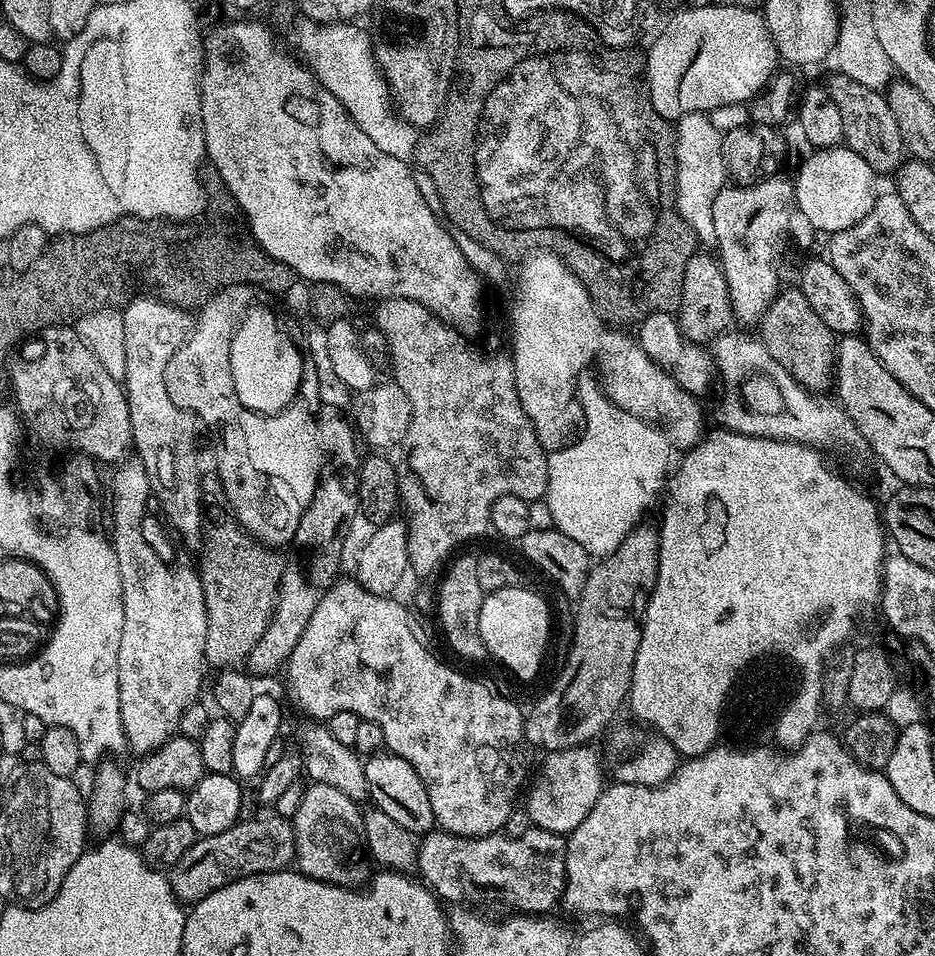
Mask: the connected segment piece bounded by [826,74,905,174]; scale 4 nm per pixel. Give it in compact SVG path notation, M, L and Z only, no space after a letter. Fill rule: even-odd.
M829 75L826 87L834 106L838 106L838 115L842 118L844 131L843 143L858 154L872 168L873 173L895 173L902 163L902 153L905 151L894 113L887 104L883 91L876 91L869 86L854 82L853 78L842 75Z

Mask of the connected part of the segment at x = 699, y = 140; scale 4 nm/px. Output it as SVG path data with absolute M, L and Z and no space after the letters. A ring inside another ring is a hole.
M691 112L680 117L675 125L676 147L674 149L676 206L681 218L692 227L697 241L715 241L714 198L726 186L724 166L724 142L722 133L708 121L702 112Z

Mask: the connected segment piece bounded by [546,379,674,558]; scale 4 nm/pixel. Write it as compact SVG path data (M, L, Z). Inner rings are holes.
M581 379L578 384L578 404L584 407L584 437L577 444L552 452L548 458L548 512L557 532L574 538L578 546L588 551L589 557L603 558L630 534L637 524L645 519L644 511L656 500L656 495L666 488L666 477L670 472L668 459L674 449L663 432L652 425L626 414L613 400L604 395L599 383Z

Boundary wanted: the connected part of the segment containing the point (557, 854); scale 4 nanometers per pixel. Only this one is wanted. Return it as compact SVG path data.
M529 827L529 832L521 836L493 834L490 836L455 836L443 830L433 830L419 841L416 854L416 868L423 883L441 901L449 900L452 906L460 906L464 900L475 896L489 896L492 900L505 900L513 904L520 914L548 914L555 904L561 903L564 895L564 875L566 874L566 840L561 833L548 832L545 828Z

